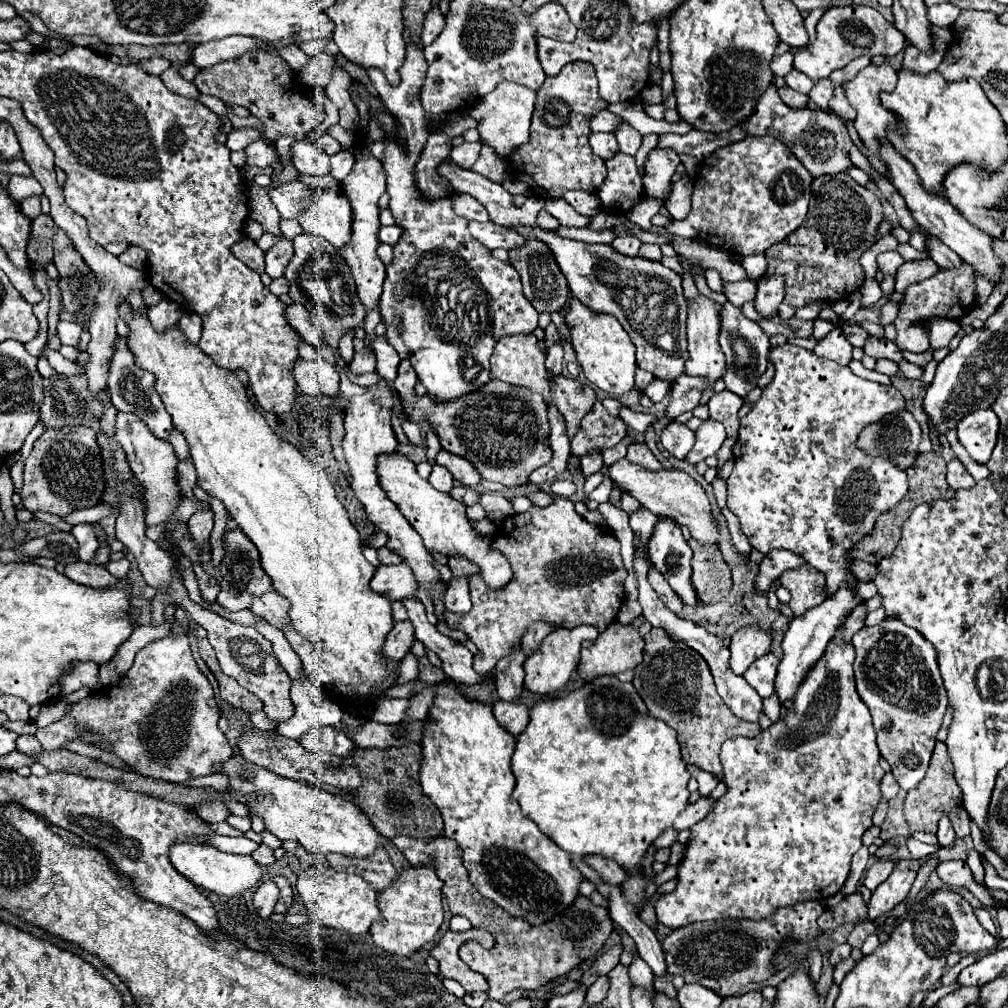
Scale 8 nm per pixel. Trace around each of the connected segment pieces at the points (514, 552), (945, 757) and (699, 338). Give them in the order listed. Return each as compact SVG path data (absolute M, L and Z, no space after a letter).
M557 496L553 504L547 508L531 508L529 512L505 518L497 526L493 542L497 550L509 556L515 570L515 578L505 588L491 590L481 580L479 574L473 574L473 580L469 582L473 610L465 616L453 616L451 612L445 612L447 626L469 634L469 638L479 648L479 654L475 654L475 660L473 660L473 668L477 674L491 672L501 658L515 652L521 646L523 634L533 622L543 622L557 628L589 624L589 626L595 626L599 632L603 632L609 624L617 620L619 606L625 600L623 584L627 578L627 568L623 566L619 540L613 536L613 532L607 532L607 528L599 530L599 526L583 520L575 512L573 502L569 498Z
M937 742L935 744L935 750L933 750L933 760L929 764L929 772L925 774L925 780L921 780L921 784L913 790L907 792L907 798L905 798L905 820L911 828L911 832L937 832L937 822L947 816L953 808L961 806L963 804L963 792L955 780L955 774L953 774L953 762L949 758L949 752L947 752L947 744L945 742Z
M699 294L697 298L687 300L689 316L687 316L687 340L689 340L689 360L685 364L689 376L703 376L709 380L707 390L701 396L701 402L707 402L713 394L713 382L725 374L725 354L719 346L719 332L721 332L721 304L715 300Z

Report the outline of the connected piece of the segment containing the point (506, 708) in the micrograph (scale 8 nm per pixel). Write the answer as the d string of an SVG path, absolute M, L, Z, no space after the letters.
M497 700L497 704L493 704L493 716L515 738L529 724L529 708L523 702L501 702L501 700Z

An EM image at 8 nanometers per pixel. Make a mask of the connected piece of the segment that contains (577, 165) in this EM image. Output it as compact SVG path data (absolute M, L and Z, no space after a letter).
M569 62L557 76L545 78L537 90L531 140L507 158L511 174L519 180L529 180L529 186L543 198L563 198L567 190L597 192L605 180L605 162L593 154L587 142L591 134L589 116L595 116L605 106L607 102L597 92L591 64Z

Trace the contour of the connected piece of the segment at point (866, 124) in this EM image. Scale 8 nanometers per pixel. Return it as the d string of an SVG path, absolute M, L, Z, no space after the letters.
M885 62L881 66L873 66L869 64L867 68L863 68L851 82L845 82L845 90L849 96L849 102L853 104L853 108L857 108L857 118L855 118L855 128L859 132L861 142L865 144L865 148L875 154L877 158L881 158L881 138L889 136L889 126L897 126L899 124L899 116L893 114L891 110L887 110L881 104L881 92L893 92L897 84L897 72Z

